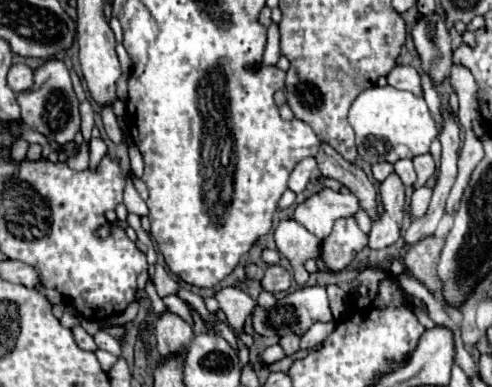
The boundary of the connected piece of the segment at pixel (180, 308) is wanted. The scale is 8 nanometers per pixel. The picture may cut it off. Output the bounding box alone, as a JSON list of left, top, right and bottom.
[162,294,192,324]

